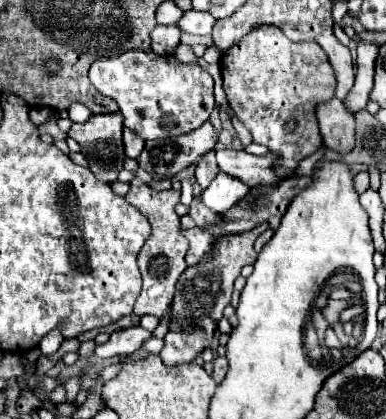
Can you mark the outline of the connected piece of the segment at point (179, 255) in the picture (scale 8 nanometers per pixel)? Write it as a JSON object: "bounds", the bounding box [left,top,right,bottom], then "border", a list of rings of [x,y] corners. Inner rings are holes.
{"bounds":[99,179,189,333],"border":[[[133,179],[131,181],[131,189],[125,195],[125,199],[147,217],[147,221],[151,223],[151,235],[145,241],[145,245],[143,245],[143,249],[139,251],[139,257],[137,257],[139,271],[141,271],[141,277],[143,277],[143,289],[141,289],[141,295],[137,297],[137,303],[133,307],[133,313],[127,315],[127,317],[123,317],[117,323],[105,327],[105,329],[99,329],[99,331],[107,331],[107,333],[113,333],[117,329],[127,329],[127,327],[139,325],[139,319],[143,315],[161,317],[161,313],[165,313],[165,309],[173,301],[175,283],[177,283],[179,275],[187,267],[185,265],[185,253],[187,253],[189,243],[179,233],[181,221],[179,221],[179,215],[175,213],[175,205],[179,203],[179,193],[177,191],[161,191],[161,193],[157,193],[157,191],[151,191],[147,187],[147,183],[143,183],[139,179]]]}

